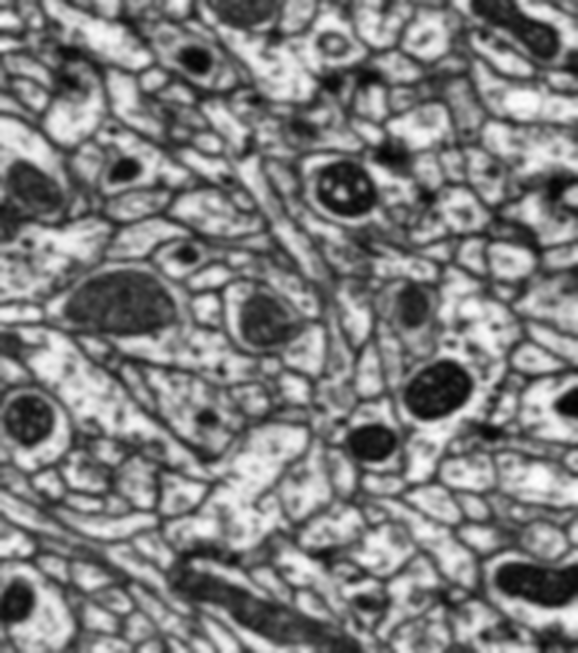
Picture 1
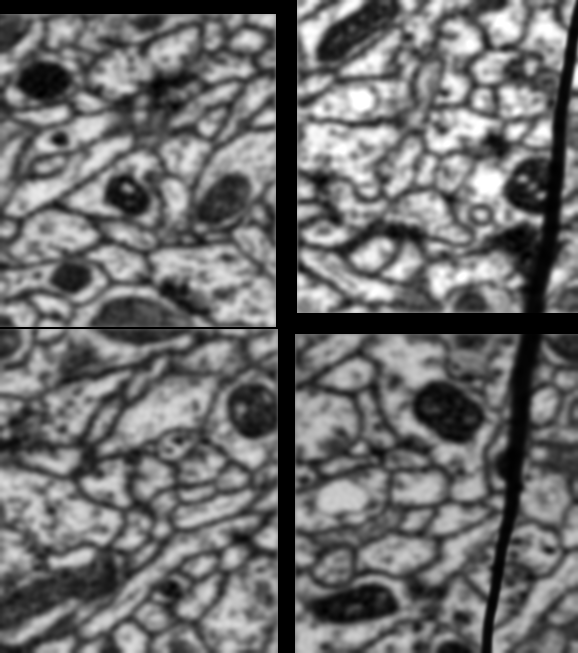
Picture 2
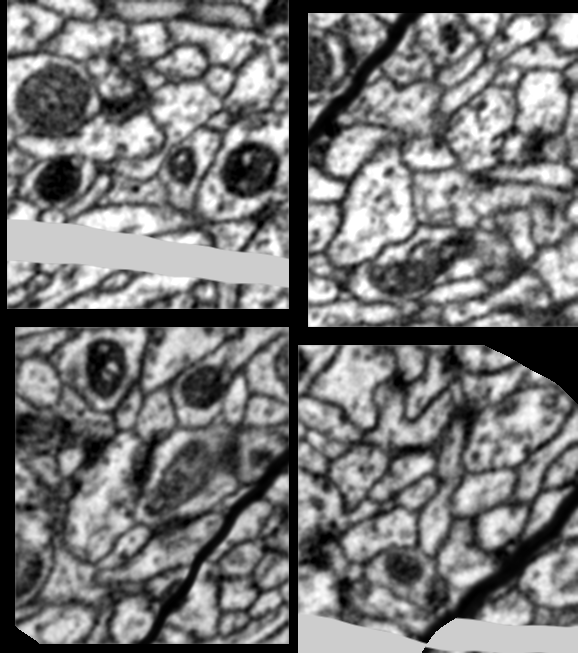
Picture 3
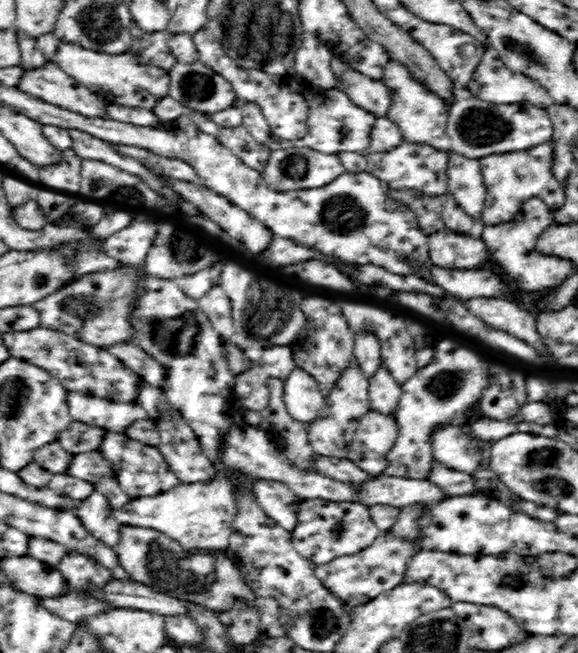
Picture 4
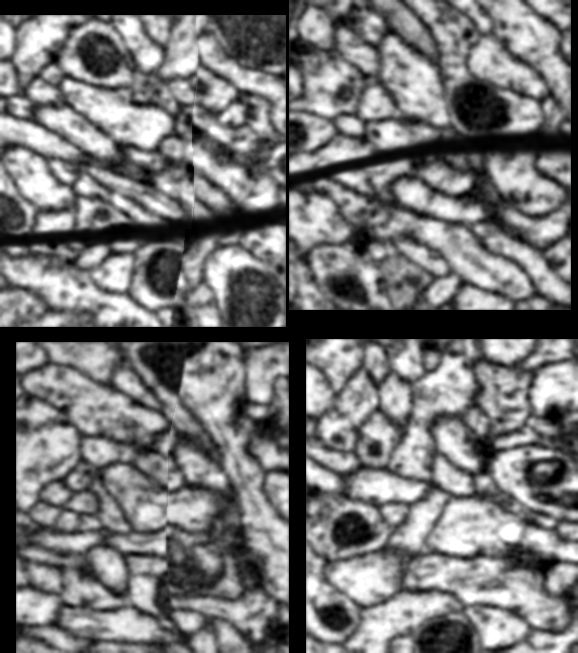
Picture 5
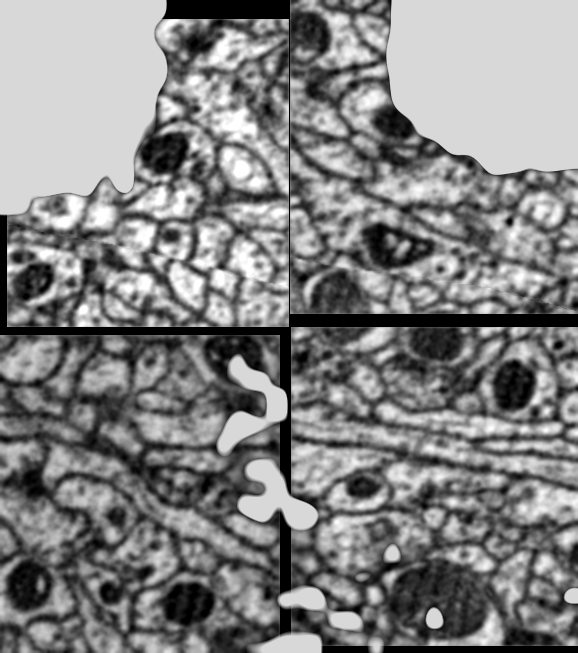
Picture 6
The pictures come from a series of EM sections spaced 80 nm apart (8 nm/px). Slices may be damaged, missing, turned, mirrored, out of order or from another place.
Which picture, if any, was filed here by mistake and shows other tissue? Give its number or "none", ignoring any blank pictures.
none

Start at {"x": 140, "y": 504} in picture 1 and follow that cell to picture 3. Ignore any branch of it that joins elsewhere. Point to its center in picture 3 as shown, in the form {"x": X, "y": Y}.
{"x": 274, "y": 568}

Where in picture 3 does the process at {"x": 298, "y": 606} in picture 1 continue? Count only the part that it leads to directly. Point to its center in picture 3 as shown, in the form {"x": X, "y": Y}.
{"x": 516, "y": 225}

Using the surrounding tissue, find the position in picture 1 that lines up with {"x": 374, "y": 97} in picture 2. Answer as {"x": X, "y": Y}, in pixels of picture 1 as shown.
{"x": 501, "y": 99}

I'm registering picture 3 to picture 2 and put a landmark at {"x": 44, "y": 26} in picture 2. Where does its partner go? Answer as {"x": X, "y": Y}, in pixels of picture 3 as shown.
{"x": 17, "y": 141}

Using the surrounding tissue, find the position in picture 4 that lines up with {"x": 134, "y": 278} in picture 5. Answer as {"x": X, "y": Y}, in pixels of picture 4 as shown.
{"x": 145, "y": 250}

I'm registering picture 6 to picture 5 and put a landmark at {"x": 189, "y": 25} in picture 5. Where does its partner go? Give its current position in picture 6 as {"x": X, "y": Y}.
{"x": 515, "y": 613}

